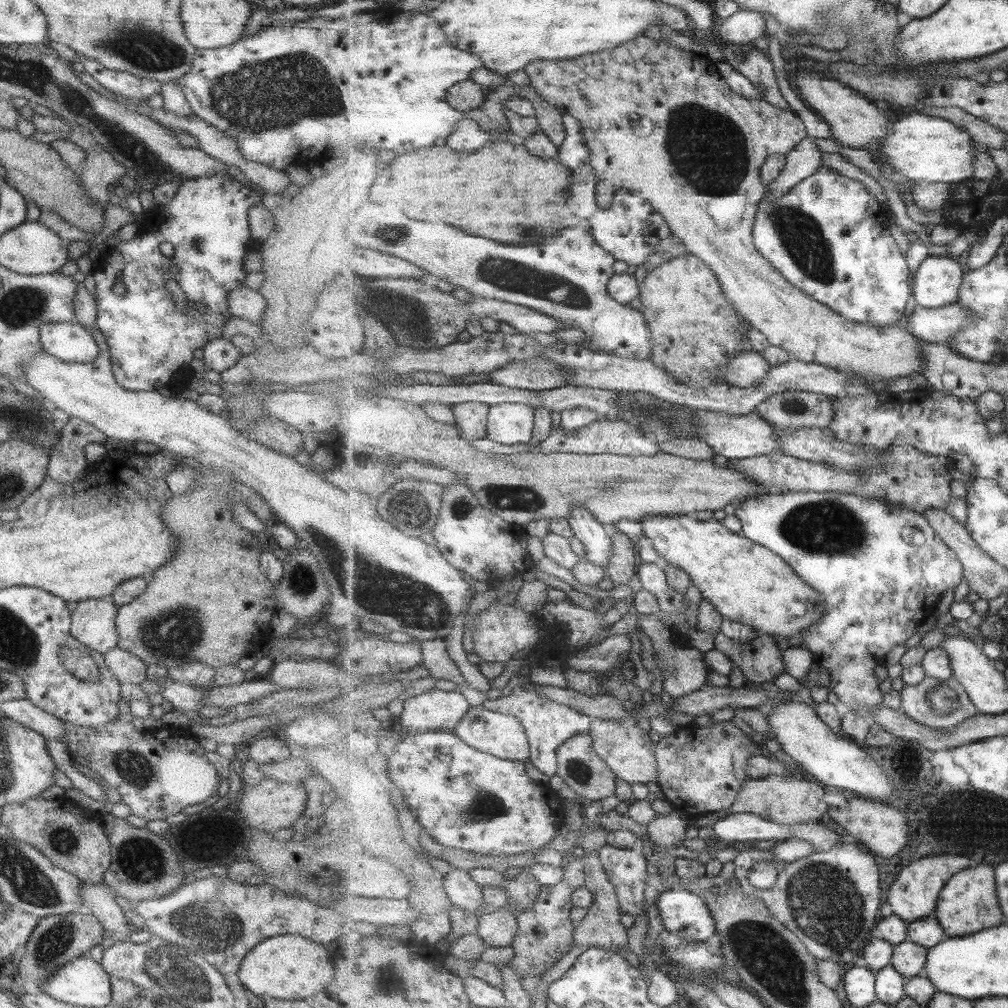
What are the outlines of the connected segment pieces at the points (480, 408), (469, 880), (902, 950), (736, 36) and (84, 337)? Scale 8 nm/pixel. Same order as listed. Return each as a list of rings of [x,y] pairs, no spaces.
[[[465,402],[452,406],[456,424],[466,440],[488,439],[489,418],[492,410],[490,404],[483,402]]]
[[[451,869],[444,874],[445,886],[454,905],[461,906],[479,918],[484,917],[482,907],[486,903],[485,887],[474,880],[470,871]]]
[[[908,940],[895,946],[893,965],[911,980],[925,974],[929,956],[930,949]]]
[[[754,10],[737,12],[715,28],[715,34],[726,43],[748,44],[764,38],[768,22],[763,13]]]
[[[46,322],[40,326],[40,343],[46,353],[64,362],[94,362],[100,348],[79,322]]]

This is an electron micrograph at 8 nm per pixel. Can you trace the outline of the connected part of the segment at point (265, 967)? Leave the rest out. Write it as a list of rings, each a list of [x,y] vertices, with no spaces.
[[[284,934],[262,940],[240,962],[238,976],[243,988],[258,996],[280,1000],[311,1000],[334,980],[336,967],[330,947],[298,936]]]

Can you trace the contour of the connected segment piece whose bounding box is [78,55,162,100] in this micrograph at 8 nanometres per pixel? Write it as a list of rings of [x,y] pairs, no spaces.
[[[79,55],[79,62],[85,66],[85,71],[98,81],[104,88],[116,94],[124,94],[130,98],[147,100],[152,94],[161,94],[162,83],[150,78],[140,78],[135,74],[120,72],[106,68],[101,62]]]

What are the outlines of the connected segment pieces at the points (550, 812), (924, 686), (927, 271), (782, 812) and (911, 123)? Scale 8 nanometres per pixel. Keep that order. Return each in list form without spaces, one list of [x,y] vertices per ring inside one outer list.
[[[438,731],[406,736],[390,762],[393,782],[408,796],[414,814],[442,846],[463,848],[477,855],[524,854],[551,845],[565,820],[563,800],[548,785],[530,778],[526,761],[506,760],[482,752],[455,732]]]
[[[929,677],[920,684],[907,685],[902,691],[904,713],[912,720],[937,730],[952,730],[954,726],[983,714],[978,709],[978,704],[975,704],[974,699],[970,697],[970,691],[958,681],[958,678],[943,681],[942,678]]]
[[[928,256],[920,266],[917,273],[917,280],[914,284],[913,290],[916,290],[916,298],[919,305],[927,308],[943,308],[946,306],[951,306],[958,303],[960,299],[960,293],[962,293],[962,283],[966,281],[966,275],[968,270],[966,265],[962,260],[962,257],[951,258],[949,256]]]
[[[777,769],[762,780],[749,778],[737,802],[728,809],[728,814],[750,813],[762,815],[780,824],[802,824],[820,820],[822,816],[830,814],[830,804],[824,798],[826,798],[826,790],[822,786],[783,774]]]
[[[916,111],[894,124],[894,132],[882,140],[880,161],[892,164],[901,176],[914,182],[962,184],[975,179],[976,145],[964,127],[942,117]]]

